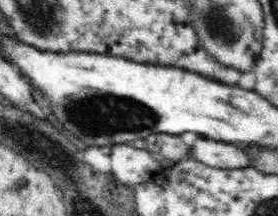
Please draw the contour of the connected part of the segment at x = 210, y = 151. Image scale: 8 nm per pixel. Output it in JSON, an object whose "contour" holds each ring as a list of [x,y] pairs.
{"contour":[[[197,139],[190,147],[191,157],[209,167],[219,169],[239,169],[252,166],[252,163],[235,145],[218,141]]]}

